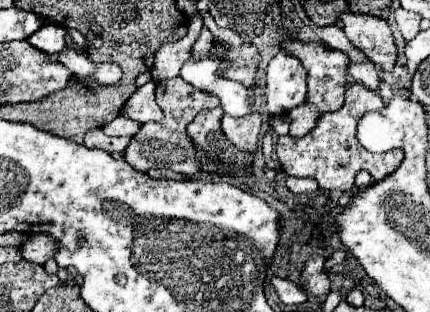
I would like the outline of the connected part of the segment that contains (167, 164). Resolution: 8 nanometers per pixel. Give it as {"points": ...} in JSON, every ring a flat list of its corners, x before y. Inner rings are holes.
{"points":[[181,77,163,79,163,83,157,83,155,93,157,93,157,105,163,109,165,119,161,123,145,123,141,131,131,139,129,147,123,153,123,159,131,167,143,173,147,173,149,169,171,169,171,171,193,177,195,173,199,173,199,167,195,161,195,149,191,145,191,139,185,127,187,123,193,121,193,117,199,111,217,107,219,99,217,95,207,95,207,91,195,91,191,83,183,81]]}

